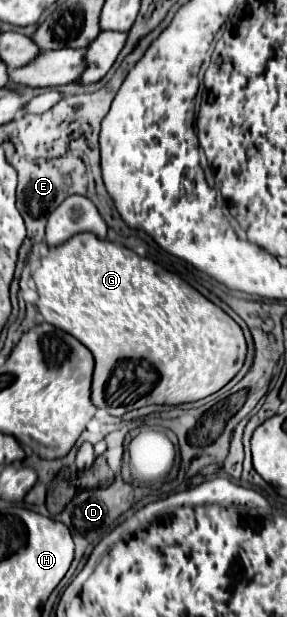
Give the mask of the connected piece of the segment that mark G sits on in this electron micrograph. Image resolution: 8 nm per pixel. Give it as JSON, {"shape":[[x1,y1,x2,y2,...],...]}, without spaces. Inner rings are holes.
{"shape":[[77,234,71,240,67,240,65,244,57,246,57,248,51,248,49,254,45,258,41,258,41,266,33,272,33,280,35,280,37,292,39,292,37,310,43,314,45,322,49,322,55,328,61,328,63,332,67,332,67,334,75,336,77,340,81,340,83,346,87,346,91,350,91,354,95,356,91,400,93,400,93,404,97,408,107,410,111,416,123,416,129,410,135,410,135,408,141,408,141,406,149,406,149,404,169,404,169,406,175,406,175,404,187,404,187,402,203,400,203,398,215,394,217,390,221,390,241,370,241,366,245,362,247,342,245,342,241,326,229,314,225,314,219,306,209,302,203,294,199,294,193,286,189,286,177,274,165,270,163,266,159,266,157,262,153,262,149,258,137,256,133,250,129,250,125,246,117,246,113,242,99,240,93,234]]}

